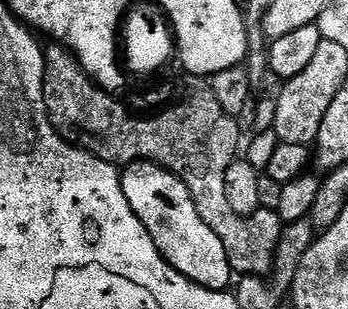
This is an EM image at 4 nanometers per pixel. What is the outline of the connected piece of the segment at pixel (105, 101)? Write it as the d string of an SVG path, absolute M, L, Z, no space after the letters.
M62 45L48 46L43 53L43 69L44 69L44 101L45 109L48 111L49 121L52 123L53 129L67 142L81 150L88 151L93 157L100 158L101 161L109 162L118 169L126 169L133 163L156 163L158 167L165 168L169 173L173 173L180 179L189 189L189 193L193 197L193 201L197 205L197 213L201 213L201 221L205 221L205 225L209 225L209 229L213 229L213 233L217 233L217 237L221 237L221 245L225 245L225 253L229 257L229 265L232 272L239 277L267 277L271 274L272 267L275 266L275 254L277 253L277 245L281 241L281 233L285 226L283 218L279 216L278 211L260 210L253 213L249 217L241 217L237 213L233 213L232 207L229 205L229 200L225 197L225 169L229 169L229 165L237 158L241 151L241 143L239 147L239 127L236 116L225 113L225 109L221 109L221 105L217 105L217 101L210 93L203 95L191 95L184 101L183 106L179 111L172 111L170 115L165 115L163 118L150 118L141 120L136 112L130 106L126 107L119 98L116 97L110 90L99 86L96 80L91 79L86 73L83 66L76 59L72 51L67 50Z

